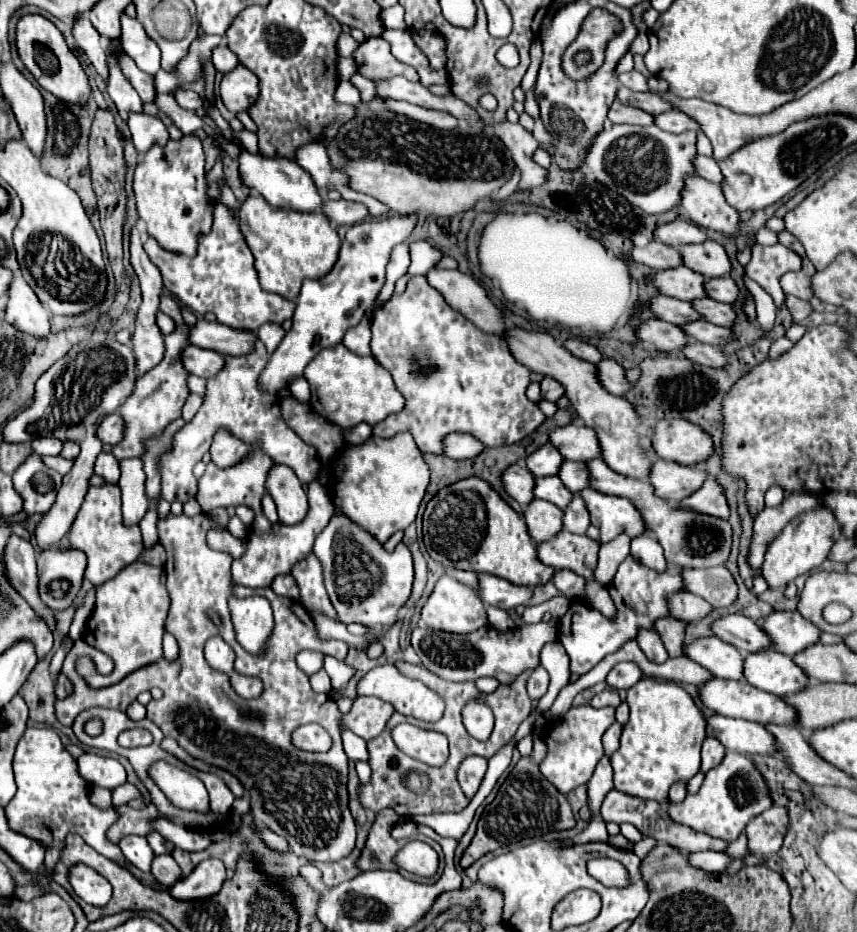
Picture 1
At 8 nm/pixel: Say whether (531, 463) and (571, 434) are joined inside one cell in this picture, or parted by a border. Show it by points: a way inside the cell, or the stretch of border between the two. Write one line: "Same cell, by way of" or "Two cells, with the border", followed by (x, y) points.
Two cells, with the border (549, 442), (552, 443), (554, 447), (558, 448), (558, 451), (560, 451), (565, 460)

